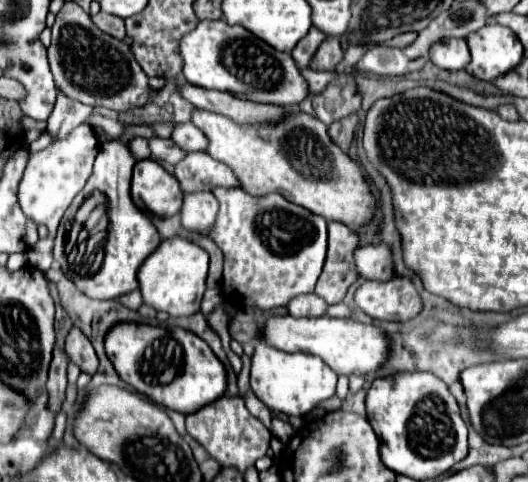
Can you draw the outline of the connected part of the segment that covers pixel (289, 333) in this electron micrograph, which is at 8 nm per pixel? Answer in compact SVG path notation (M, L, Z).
M290 315L270 317L262 329L262 339L280 351L288 353L310 353L326 361L338 375L366 375L378 369L388 357L388 339L376 325L364 325L352 319L330 319L330 317L306 317L296 319Z

